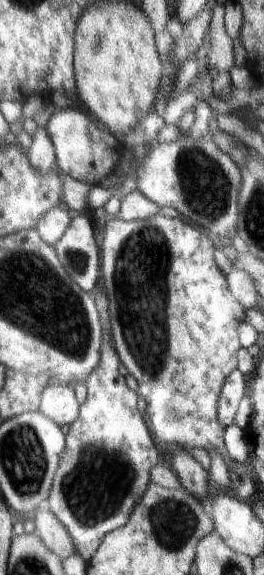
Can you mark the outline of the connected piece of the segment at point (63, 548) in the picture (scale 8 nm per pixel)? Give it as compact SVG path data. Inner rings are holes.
M51 511L39 512L35 516L35 524L37 524L37 536L61 559L70 557L70 554L76 551L69 531Z

